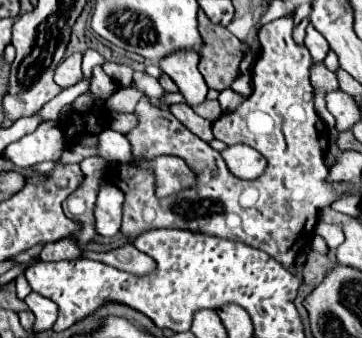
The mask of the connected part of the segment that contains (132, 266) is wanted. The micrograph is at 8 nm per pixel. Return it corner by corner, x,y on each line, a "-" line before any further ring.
131,243
106,252
84,251
82,257
106,263
110,267
116,267
120,271
128,271
134,275
148,275
156,269
156,263
148,255
140,253

